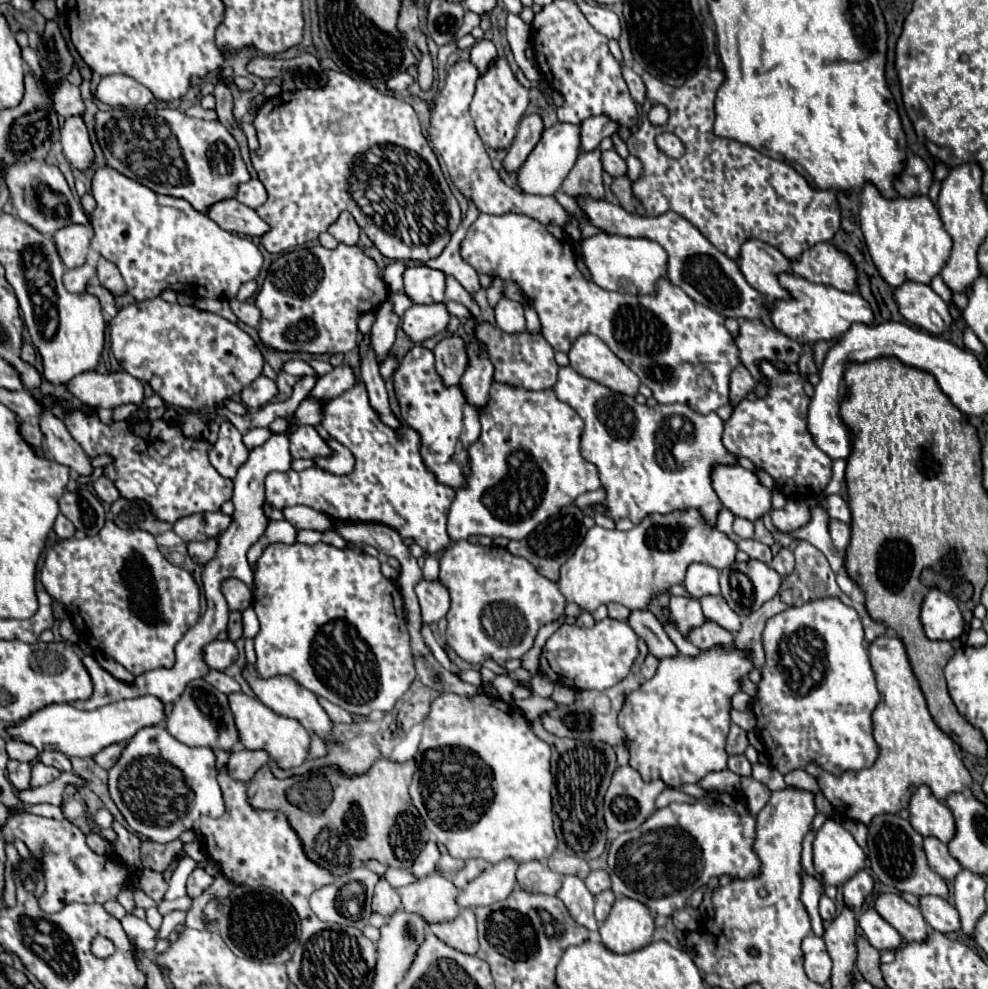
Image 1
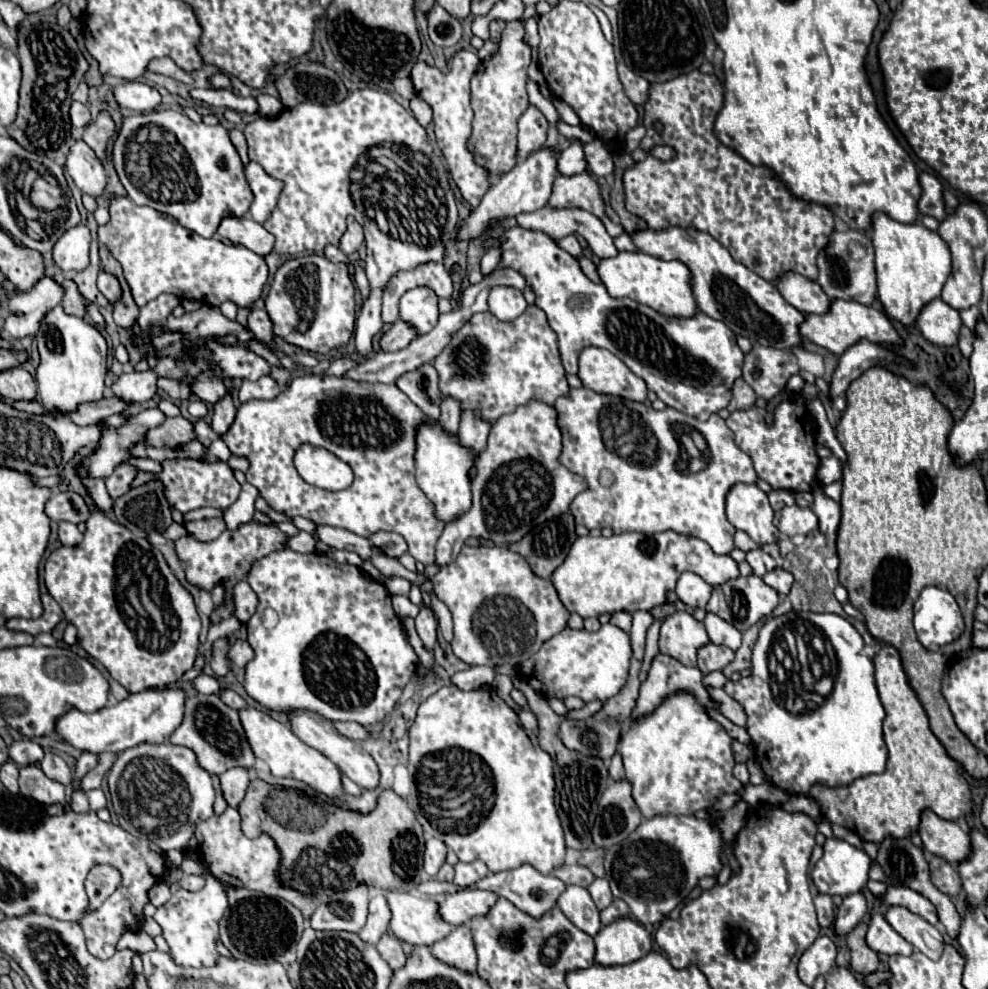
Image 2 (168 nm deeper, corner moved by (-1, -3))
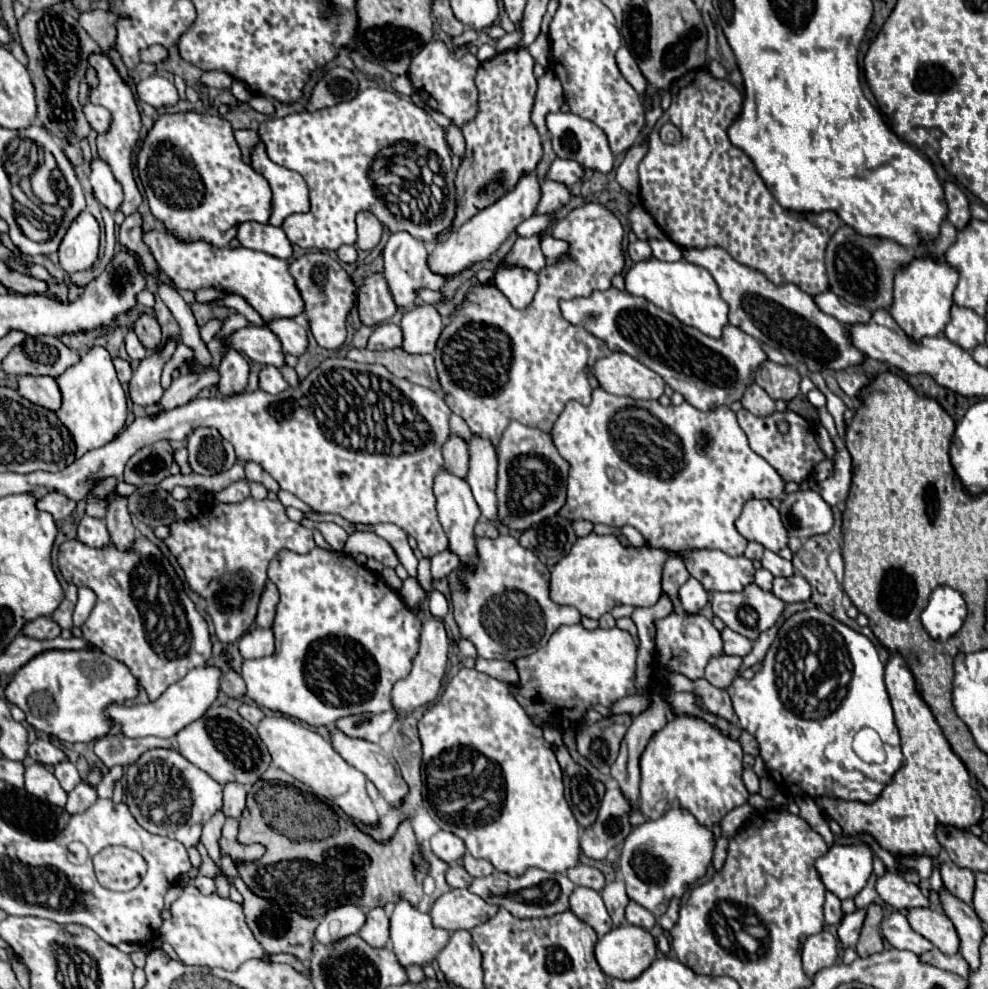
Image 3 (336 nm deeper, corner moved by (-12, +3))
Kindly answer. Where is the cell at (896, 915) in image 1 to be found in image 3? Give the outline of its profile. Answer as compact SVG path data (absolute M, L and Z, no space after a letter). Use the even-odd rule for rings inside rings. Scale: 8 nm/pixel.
M910 908L908 922L918 934L930 940L940 952L948 956L958 952L960 940L958 940L956 928L950 922L950 918L944 916L944 912L934 908Z

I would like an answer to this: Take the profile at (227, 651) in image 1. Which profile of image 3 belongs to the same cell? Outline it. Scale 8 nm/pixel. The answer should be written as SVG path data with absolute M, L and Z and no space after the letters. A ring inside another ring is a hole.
M252 626L252 628L240 638L240 654L242 654L244 658L262 658L262 656L270 656L272 652L274 652L272 628Z

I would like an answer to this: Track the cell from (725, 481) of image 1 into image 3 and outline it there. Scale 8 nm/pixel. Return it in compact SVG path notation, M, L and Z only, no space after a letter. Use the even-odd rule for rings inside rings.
M748 500L748 502L744 504L744 510L742 510L740 518L736 520L736 530L738 530L748 542L758 542L758 544L762 544L766 550L772 550L772 552L780 552L780 550L786 548L786 544L788 544L788 532L786 532L786 528L782 526L780 514L778 514L778 510L776 510L768 500Z

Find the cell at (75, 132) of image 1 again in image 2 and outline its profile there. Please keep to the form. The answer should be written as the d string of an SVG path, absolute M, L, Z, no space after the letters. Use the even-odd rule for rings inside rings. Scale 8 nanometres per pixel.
M75 140L67 154L67 172L77 184L77 188L89 196L99 196L105 188L107 174L101 160L89 150L85 140Z

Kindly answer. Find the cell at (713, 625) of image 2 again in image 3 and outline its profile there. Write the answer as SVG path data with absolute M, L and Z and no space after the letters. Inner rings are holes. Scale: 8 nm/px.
M724 628L722 640L724 640L724 654L728 654L728 656L744 658L752 650L752 642L748 638L732 632L730 628Z

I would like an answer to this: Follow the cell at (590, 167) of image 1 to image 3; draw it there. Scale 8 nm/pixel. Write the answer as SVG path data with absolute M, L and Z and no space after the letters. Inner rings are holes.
M542 180L540 190L542 190L542 196L540 196L540 204L536 206L534 214L548 214L570 202L570 190L564 184Z

